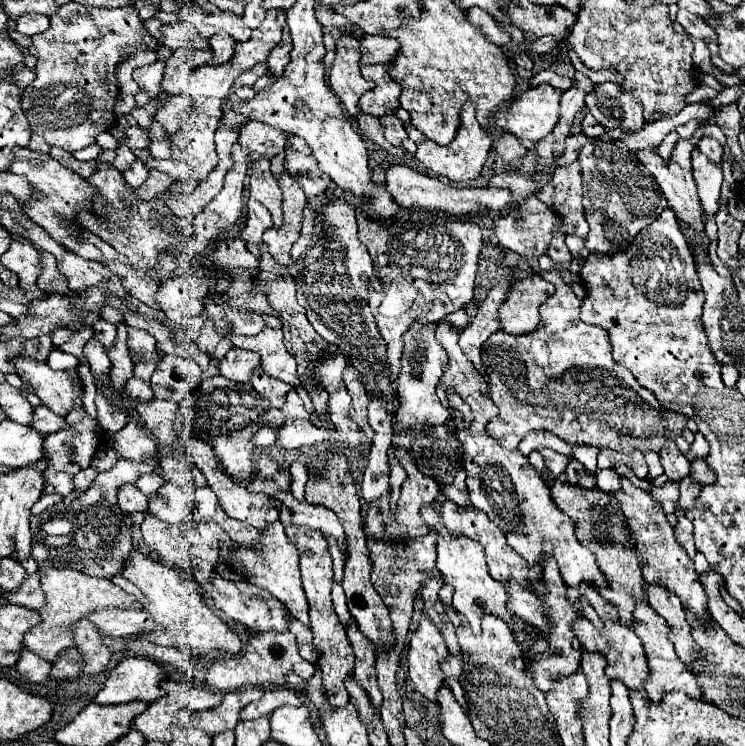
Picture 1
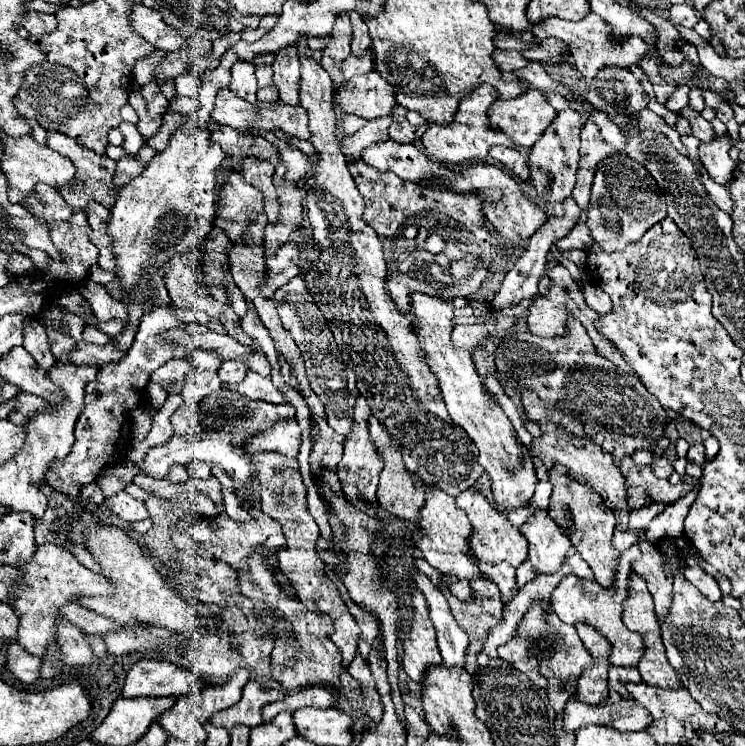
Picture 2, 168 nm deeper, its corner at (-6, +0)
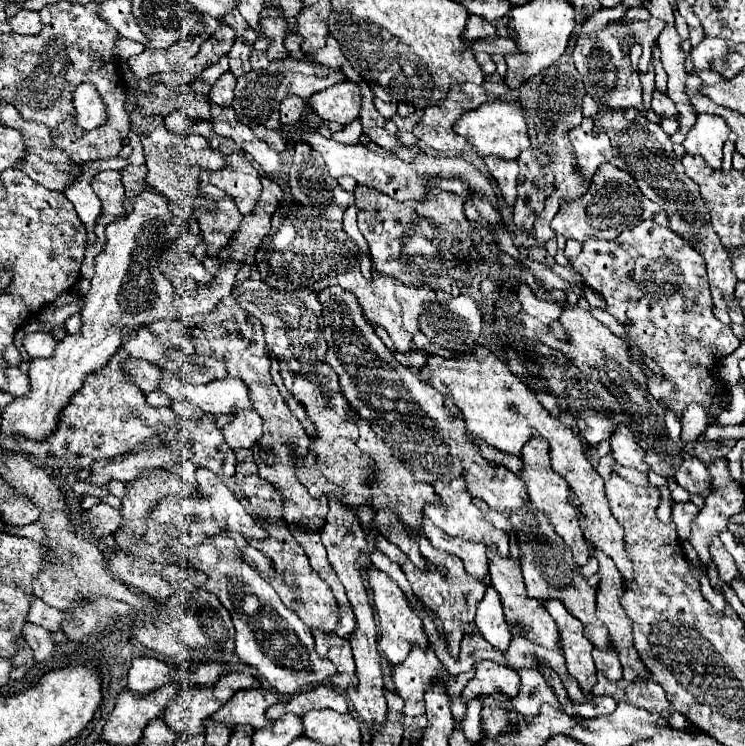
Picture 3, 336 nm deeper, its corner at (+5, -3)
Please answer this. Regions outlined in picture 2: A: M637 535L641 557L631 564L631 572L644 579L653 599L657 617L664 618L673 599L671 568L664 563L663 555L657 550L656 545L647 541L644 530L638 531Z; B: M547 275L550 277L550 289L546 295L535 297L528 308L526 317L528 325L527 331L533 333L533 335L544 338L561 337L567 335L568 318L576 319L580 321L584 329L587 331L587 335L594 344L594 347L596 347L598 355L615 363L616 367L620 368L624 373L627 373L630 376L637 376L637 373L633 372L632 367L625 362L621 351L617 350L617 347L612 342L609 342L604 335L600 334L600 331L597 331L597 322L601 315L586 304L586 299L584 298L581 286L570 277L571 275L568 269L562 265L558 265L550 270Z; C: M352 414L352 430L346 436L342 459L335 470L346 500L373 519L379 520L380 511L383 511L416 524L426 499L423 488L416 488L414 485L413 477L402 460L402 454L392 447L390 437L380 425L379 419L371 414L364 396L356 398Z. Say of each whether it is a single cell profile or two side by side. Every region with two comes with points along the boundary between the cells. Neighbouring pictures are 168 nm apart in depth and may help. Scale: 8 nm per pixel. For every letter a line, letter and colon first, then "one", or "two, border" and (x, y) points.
A: one
B: one
C: two, border (370, 413), (367, 417), (369, 438), (382, 460), (376, 487), (376, 498), (380, 510)

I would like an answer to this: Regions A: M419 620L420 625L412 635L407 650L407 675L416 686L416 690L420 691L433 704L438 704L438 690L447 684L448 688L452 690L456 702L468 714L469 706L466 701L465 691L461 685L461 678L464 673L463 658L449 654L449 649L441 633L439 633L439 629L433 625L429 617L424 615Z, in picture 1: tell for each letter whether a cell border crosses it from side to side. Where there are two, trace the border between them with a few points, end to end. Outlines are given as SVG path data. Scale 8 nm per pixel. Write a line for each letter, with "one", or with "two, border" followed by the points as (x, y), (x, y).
A: two, border (449, 655), (439, 664), (445, 683)

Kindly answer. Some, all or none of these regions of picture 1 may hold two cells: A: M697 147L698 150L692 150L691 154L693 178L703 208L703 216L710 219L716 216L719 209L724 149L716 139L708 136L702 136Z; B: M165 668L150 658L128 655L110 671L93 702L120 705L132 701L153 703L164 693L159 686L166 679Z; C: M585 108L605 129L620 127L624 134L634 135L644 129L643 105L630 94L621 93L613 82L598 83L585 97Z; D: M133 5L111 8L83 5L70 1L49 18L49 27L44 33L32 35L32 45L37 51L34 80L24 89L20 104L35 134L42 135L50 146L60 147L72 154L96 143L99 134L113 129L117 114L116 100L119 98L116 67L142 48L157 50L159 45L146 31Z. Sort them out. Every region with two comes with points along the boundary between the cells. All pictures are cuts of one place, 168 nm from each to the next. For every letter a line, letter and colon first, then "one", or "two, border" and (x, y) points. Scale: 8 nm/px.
A: two, border (698, 150), (711, 162), (721, 167)
B: one
C: one
D: one

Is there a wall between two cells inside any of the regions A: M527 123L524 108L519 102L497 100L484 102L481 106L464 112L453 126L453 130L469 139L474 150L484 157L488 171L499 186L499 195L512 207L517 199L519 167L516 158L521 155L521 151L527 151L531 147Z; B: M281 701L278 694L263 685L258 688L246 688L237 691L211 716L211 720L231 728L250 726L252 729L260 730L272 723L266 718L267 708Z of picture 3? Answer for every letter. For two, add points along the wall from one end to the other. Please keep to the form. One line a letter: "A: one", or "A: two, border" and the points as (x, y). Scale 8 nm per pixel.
A: two, border (484, 157), (493, 154), (504, 159), (515, 159)
B: one

